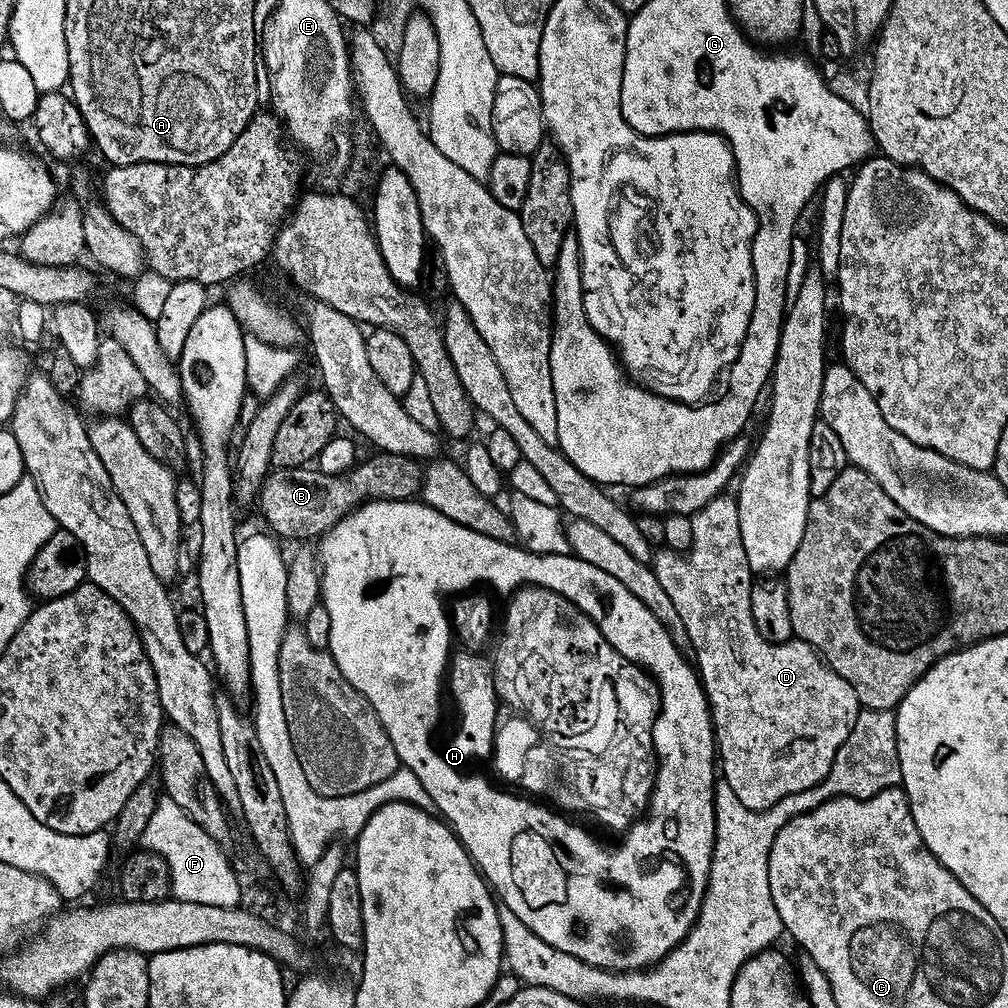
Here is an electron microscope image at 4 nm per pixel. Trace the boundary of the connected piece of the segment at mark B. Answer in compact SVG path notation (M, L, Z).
M381 451L374 455L339 474L321 472L316 466L269 471L260 485L258 501L267 524L273 529L270 530L277 537L306 542L324 535L348 512L369 500L411 500L420 496L422 468L415 459Z

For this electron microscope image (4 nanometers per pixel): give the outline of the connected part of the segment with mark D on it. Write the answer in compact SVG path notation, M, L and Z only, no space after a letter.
M725 494L714 498L714 502L706 503L695 515L692 521L692 545L688 548L686 555L672 551L664 546L653 555L650 563L656 572L658 582L662 582L662 590L666 590L666 595L670 602L674 602L674 607L678 610L678 615L682 617L682 626L686 626L686 634L692 643L691 655L696 655L694 659L695 667L698 669L701 684L704 685L704 692L708 695L708 708L712 711L712 729L716 731L716 751L718 753L718 768L722 773L723 783L728 784L734 790L734 795L738 797L749 810L764 812L768 808L773 808L782 798L796 798L799 792L808 792L815 784L824 784L826 774L830 774L830 766L834 766L834 754L850 738L850 730L854 730L854 722L858 718L862 707L858 694L854 694L854 686L846 682L832 668L828 667L820 658L820 653L816 652L806 642L795 638L784 641L781 644L771 644L754 626L754 620L750 612L750 594L754 583L754 573L750 562L746 562L746 550L742 547L742 530L738 530L738 506L731 495Z

